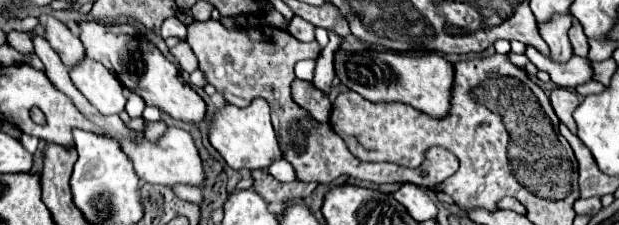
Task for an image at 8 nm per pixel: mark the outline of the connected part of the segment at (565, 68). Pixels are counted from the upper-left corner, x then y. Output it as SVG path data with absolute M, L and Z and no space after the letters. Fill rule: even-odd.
M527 46L525 54L539 70L549 72L551 80L563 88L575 88L575 86L587 84L595 76L595 70L593 70L593 66L590 66L588 57L574 55L567 64L558 63L543 56L543 54L539 54L537 48L533 48L533 46Z

